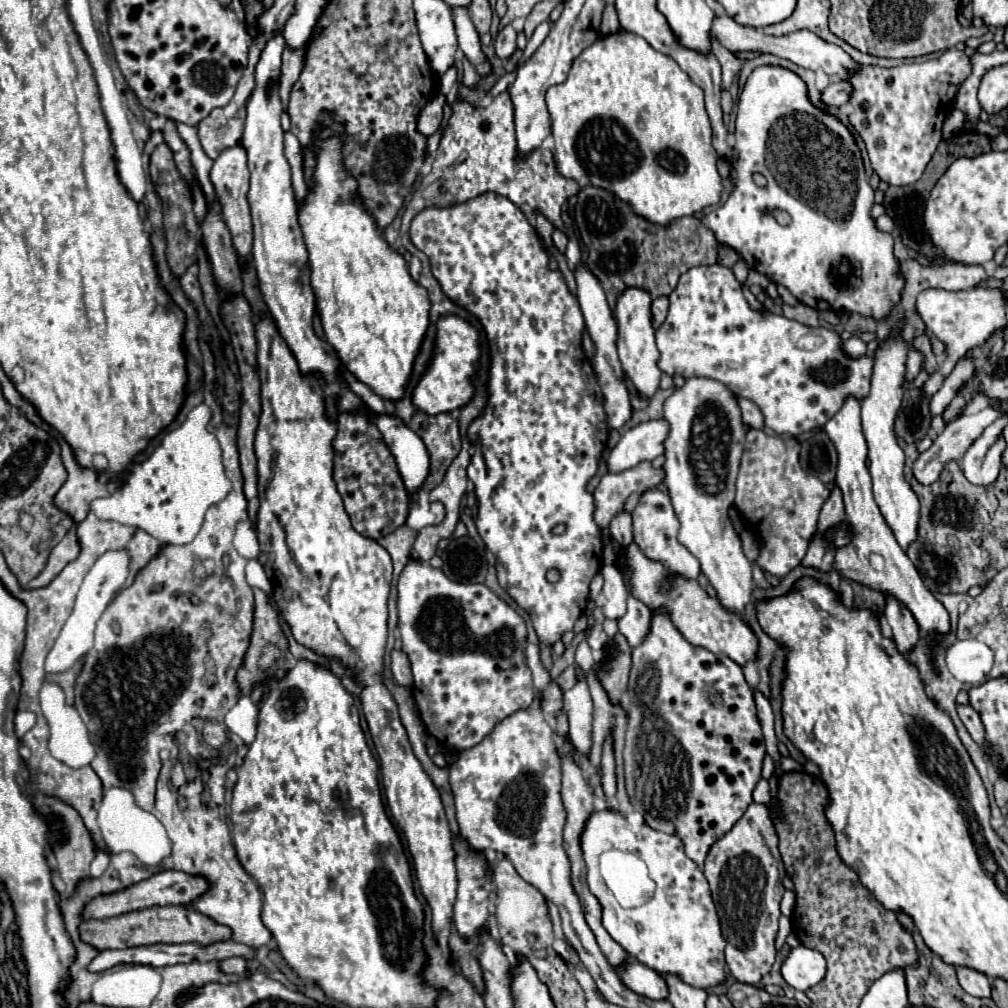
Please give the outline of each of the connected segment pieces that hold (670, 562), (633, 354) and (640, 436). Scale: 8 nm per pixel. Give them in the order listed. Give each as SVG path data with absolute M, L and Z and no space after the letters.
M648 490L640 496L634 512L632 512L632 526L634 526L634 542L640 546L646 558L660 562L664 566L664 576L658 584L660 592L670 592L672 578L680 576L686 580L696 580L700 576L700 562L678 542L678 530L680 522L676 518L676 512L672 508L670 496L662 490Z
M630 288L618 296L618 304L616 304L616 318L618 318L618 342L616 344L618 344L620 364L624 372L628 374L628 378L632 380L638 396L648 398L648 400L656 394L660 386L660 376L662 376L662 372L656 366L658 348L654 342L654 328L650 322L650 302L652 298L648 296L648 292Z
M662 418L630 428L612 448L608 456L608 470L622 472L644 460L654 460L656 456L664 454L664 440L668 438L668 432L670 424Z

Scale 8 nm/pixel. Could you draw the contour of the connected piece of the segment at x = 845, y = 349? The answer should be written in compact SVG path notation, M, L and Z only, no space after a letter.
M852 336L852 338L848 338L848 340L842 340L842 344L840 344L840 350L842 350L842 354L846 354L848 358L860 358L860 356L864 356L866 354L866 344L858 338L858 336Z

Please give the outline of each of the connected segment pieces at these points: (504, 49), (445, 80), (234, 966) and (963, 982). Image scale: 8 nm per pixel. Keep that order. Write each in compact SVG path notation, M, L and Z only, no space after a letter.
M508 24L504 30L500 30L496 42L494 42L494 48L496 48L496 54L500 58L508 58L512 56L512 52L516 50L516 30Z
M452 66L444 76L442 76L442 94L444 96L452 96L452 92L454 92L454 86L456 86L456 80L458 80L458 76L456 76L456 68Z
M226 958L226 960L220 960L220 970L224 974L242 974L246 970L246 960L244 958Z
M956 968L956 972L958 972L960 986L970 996L978 996L978 998L990 998L992 996L992 982L988 976L978 974L976 970L970 970L970 968Z

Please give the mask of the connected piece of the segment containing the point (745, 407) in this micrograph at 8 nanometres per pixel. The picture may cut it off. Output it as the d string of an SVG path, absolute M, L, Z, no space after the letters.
M738 398L738 406L742 410L742 420L750 426L750 428L764 428L764 418L760 414L760 408L746 398Z

